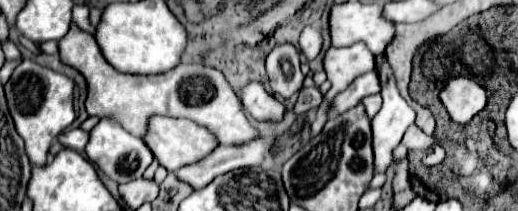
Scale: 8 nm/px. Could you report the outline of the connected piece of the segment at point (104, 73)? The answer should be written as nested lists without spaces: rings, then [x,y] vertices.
[[[71,26],[71,30],[59,40],[59,54],[65,64],[77,68],[87,80],[87,114],[99,118],[113,116],[117,122],[123,122],[123,126],[137,138],[145,138],[147,122],[151,116],[157,114],[187,118],[201,126],[207,126],[217,134],[221,144],[227,146],[241,146],[259,138],[259,130],[249,122],[235,90],[217,68],[205,64],[179,64],[175,66],[175,70],[151,78],[121,74],[103,58],[97,40],[77,26]]]

